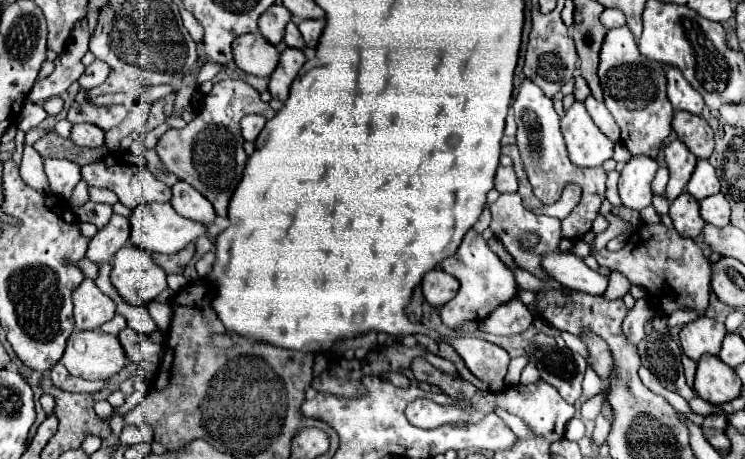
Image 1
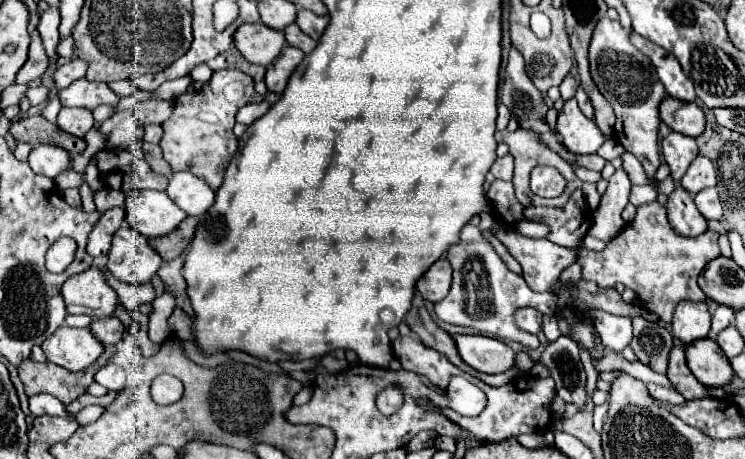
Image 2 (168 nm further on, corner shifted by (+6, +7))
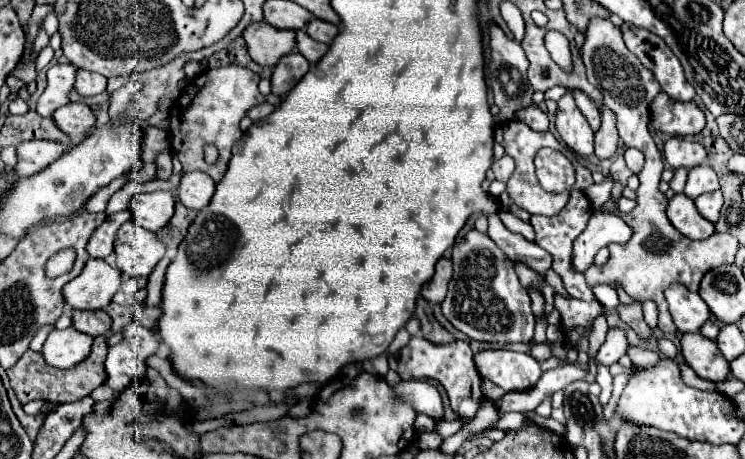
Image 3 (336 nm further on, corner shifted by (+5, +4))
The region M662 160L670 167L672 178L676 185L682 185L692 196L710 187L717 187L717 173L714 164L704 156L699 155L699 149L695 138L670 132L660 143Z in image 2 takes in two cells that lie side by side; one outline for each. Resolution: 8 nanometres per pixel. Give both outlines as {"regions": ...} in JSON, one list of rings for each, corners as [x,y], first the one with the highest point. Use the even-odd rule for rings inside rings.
{"regions":[[[[672,131],[661,141],[660,153],[670,167],[675,184],[680,185],[680,179],[699,155],[699,149],[695,138]]],[[[698,155],[680,179],[680,185],[692,196],[706,188],[717,187],[717,173],[714,164],[708,158]]]]}

